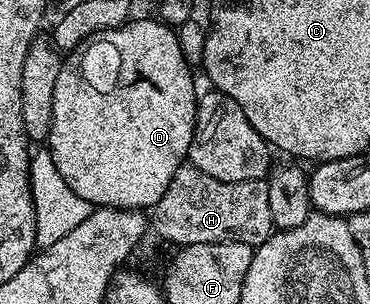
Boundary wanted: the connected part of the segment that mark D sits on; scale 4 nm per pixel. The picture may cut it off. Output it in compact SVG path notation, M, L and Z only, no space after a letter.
M129 19L118 29L105 29L103 33L95 34L79 52L72 56L76 55L77 57L72 57L69 61L67 58L61 64L58 83L54 87L54 119L46 142L46 148L54 159L54 167L58 167L58 175L66 179L70 191L82 195L82 199L86 199L94 207L151 210L152 206L158 203L158 199L166 195L166 187L170 187L170 179L174 179L174 171L178 171L178 167L188 161L188 152L196 122L198 88L196 89L195 83L192 82L191 71L193 70L179 47L177 30L171 25L165 25L159 19L153 19L153 21Z

